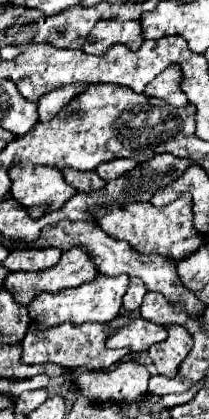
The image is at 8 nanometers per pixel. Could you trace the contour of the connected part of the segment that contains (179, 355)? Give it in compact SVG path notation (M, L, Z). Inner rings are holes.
M170 324L168 326L168 338L160 344L154 344L148 350L148 356L152 358L156 370L160 376L174 378L180 370L180 364L192 350L192 336L184 326Z

